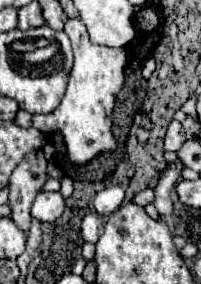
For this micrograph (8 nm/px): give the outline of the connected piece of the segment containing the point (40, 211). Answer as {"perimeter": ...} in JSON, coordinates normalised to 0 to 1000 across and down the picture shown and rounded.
{"perimeter":[[[204,673],[154,729],[154,757],[204,785],[214,778],[264,785],[313,757],[313,743],[323,743],[323,701],[303,694],[303,680],[234,680],[234,673]]]}

